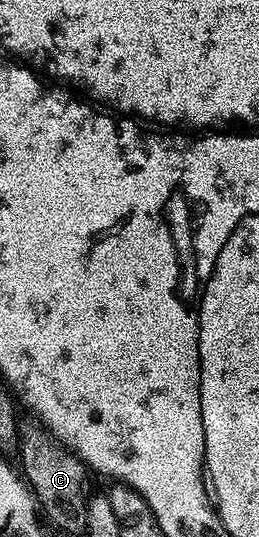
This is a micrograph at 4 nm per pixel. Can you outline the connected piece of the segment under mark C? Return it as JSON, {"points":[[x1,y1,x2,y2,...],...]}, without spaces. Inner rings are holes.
{"points":[[22,419,19,424,20,471,23,473,24,479,30,488,33,486,37,487,41,499,48,503,48,508,51,509,53,517,59,518,63,516,63,508,76,510,82,505,83,499,87,497,87,491,85,491,87,466,74,452,70,452,50,432,42,428,36,419,25,419]]}

